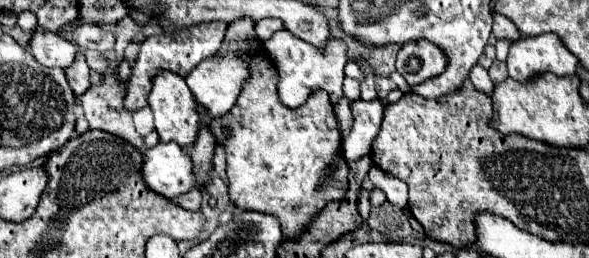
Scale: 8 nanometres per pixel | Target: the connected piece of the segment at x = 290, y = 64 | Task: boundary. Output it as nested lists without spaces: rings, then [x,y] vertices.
[[[283,29],[283,31],[277,31],[269,41],[265,41],[265,47],[267,47],[267,55],[277,63],[277,69],[279,69],[277,91],[285,107],[289,109],[301,107],[315,89],[325,89],[333,103],[337,103],[343,97],[343,79],[345,79],[343,67],[347,63],[347,57],[345,57],[347,49],[343,41],[329,41],[325,51],[317,51],[309,43],[297,39],[293,33]]]

